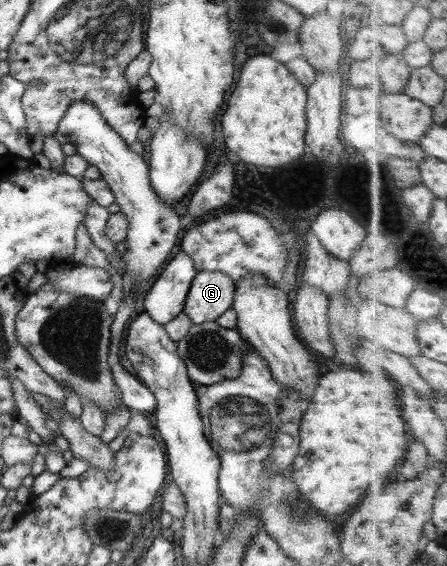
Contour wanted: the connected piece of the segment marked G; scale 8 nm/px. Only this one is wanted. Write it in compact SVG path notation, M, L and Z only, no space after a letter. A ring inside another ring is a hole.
M219 271L196 272L185 298L182 312L192 325L214 321L231 307L235 286Z

